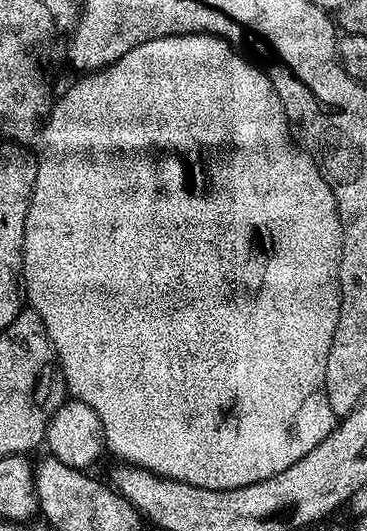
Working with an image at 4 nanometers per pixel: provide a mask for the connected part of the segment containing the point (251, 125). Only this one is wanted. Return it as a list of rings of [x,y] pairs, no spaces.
[[[185,33],[179,37],[161,37],[148,43],[140,43],[140,47],[132,47],[128,55],[116,59],[106,69],[97,73],[79,76],[74,85],[53,102],[52,108],[40,129],[42,150],[36,153],[34,167],[34,189],[30,193],[30,206],[24,227],[24,247],[22,248],[22,279],[24,297],[32,308],[44,319],[44,327],[54,344],[58,363],[66,379],[69,396],[82,403],[88,403],[99,415],[102,424],[102,436],[105,448],[118,456],[119,462],[138,465],[161,477],[171,477],[180,483],[192,483],[192,487],[208,487],[209,489],[235,489],[248,483],[256,483],[264,479],[272,479],[280,471],[288,471],[292,463],[296,463],[312,447],[316,447],[336,424],[332,407],[328,403],[326,390],[326,368],[328,367],[328,351],[332,351],[332,339],[336,335],[336,327],[340,323],[340,305],[342,303],[342,224],[338,214],[338,204],[334,198],[334,190],[324,176],[323,170],[316,164],[309,152],[301,153],[290,142],[290,129],[286,112],[282,110],[280,99],[276,95],[270,76],[265,68],[253,65],[246,57],[241,57],[234,50],[235,46],[223,37],[215,37],[212,33]]]

